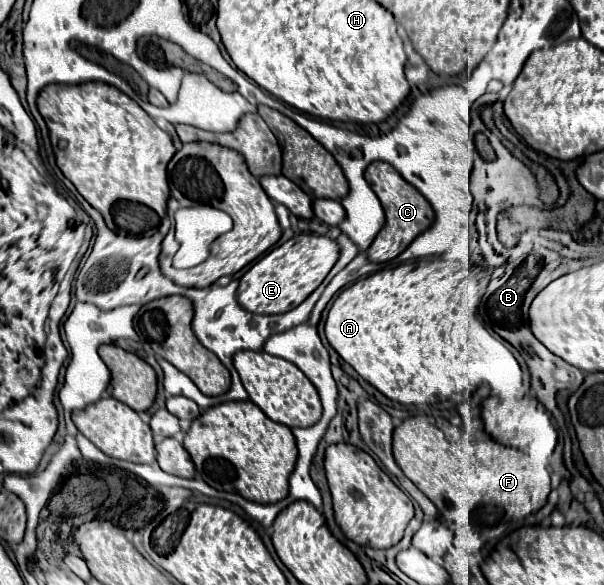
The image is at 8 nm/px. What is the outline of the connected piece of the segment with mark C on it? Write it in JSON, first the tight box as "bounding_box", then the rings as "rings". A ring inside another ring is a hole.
{"bounding_box":[364,161,434,263],"rings":[[[386,161],[370,163],[364,177],[366,177],[368,185],[372,187],[372,191],[376,193],[376,197],[380,199],[384,213],[386,213],[386,223],[384,223],[382,231],[376,235],[376,239],[372,241],[366,255],[372,263],[386,263],[386,261],[392,261],[394,257],[398,257],[422,231],[426,231],[432,225],[434,211],[428,205],[428,201],[410,183],[406,183],[402,179],[402,175]]]}

